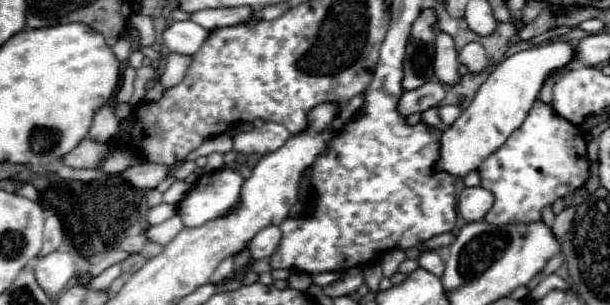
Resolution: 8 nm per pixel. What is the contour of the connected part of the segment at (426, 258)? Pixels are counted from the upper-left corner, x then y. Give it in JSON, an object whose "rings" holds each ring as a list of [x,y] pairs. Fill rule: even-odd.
{"rings":[[[423,251],[421,257],[419,257],[419,265],[421,265],[423,269],[435,273],[437,277],[441,277],[445,263],[443,263],[443,259],[441,259],[439,253],[435,253],[435,251]]]}

